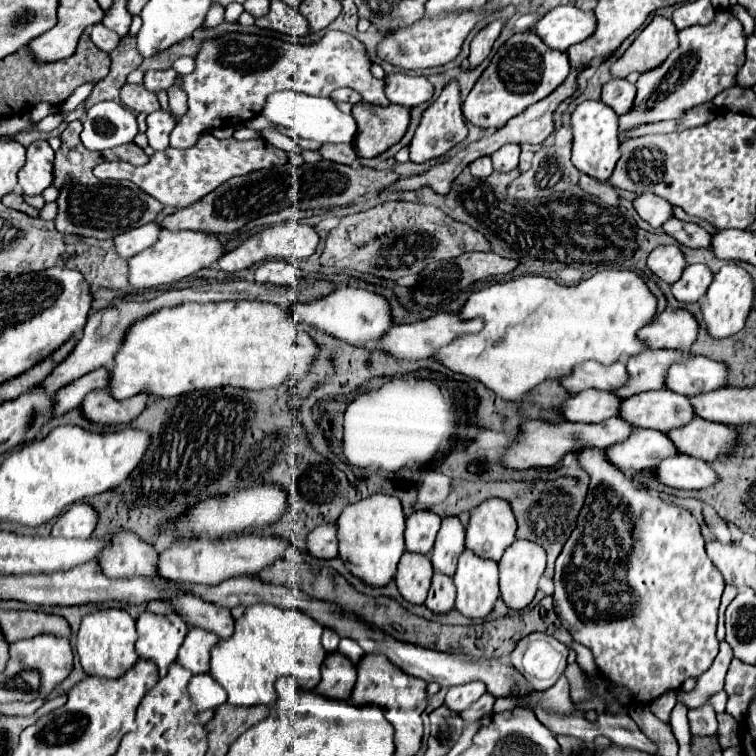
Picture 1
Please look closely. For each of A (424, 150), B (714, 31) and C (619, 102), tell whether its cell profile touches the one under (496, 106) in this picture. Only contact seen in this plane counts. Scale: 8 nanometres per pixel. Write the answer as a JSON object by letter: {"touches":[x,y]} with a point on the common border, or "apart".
{"A":{"touches":[462,111]},"B":"apart","C":"apart"}

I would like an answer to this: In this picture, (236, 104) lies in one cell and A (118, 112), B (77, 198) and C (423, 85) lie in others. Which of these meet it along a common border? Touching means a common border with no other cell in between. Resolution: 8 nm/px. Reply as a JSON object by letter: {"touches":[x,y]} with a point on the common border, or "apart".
{"A":"apart","B":"apart","C":{"touches":[385,93]}}

